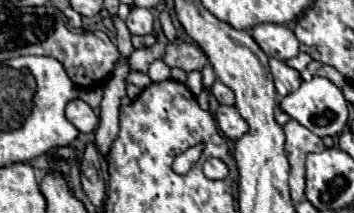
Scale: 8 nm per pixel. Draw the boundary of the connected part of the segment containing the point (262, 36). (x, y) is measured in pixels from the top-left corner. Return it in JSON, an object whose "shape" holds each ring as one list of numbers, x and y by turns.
{"shape":[[262,23,262,25,256,25,250,31,250,35,268,57,286,61,298,55,298,39,294,31,290,31,286,25]]}

